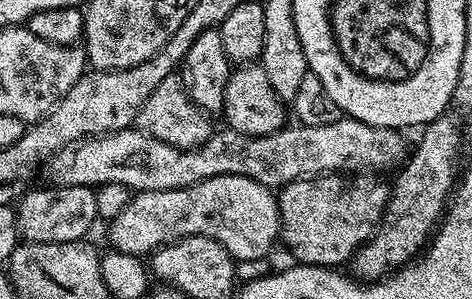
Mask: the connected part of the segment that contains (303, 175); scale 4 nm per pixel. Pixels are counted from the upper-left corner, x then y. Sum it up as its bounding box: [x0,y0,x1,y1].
[46,118,410,193]

